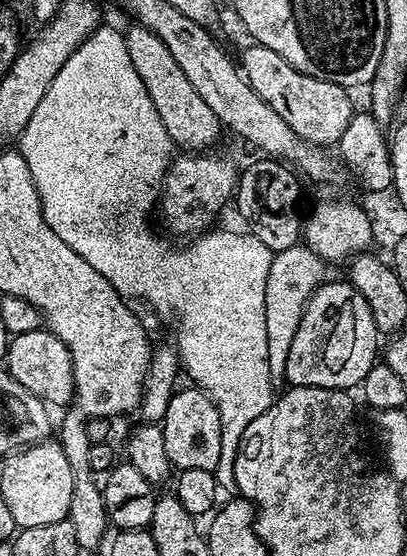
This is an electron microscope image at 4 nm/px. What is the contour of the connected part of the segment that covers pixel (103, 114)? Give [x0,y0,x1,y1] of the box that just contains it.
[19,26,275,490]

